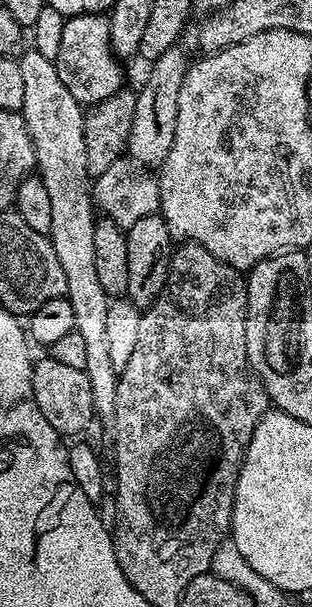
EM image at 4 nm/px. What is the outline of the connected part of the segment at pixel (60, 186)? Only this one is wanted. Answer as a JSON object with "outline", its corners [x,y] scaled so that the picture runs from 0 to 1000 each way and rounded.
{"outline":[[[96,77],[54,96],[54,102],[64,124],[77,130],[77,170],[64,185],[90,209],[90,222],[103,229],[119,290],[135,293],[141,308],[154,315],[154,328],[167,334],[167,374],[154,389],[179,414],[179,427],[192,427],[192,442],[205,445],[212,491],[231,499],[237,540],[256,552],[269,552],[269,565],[282,577],[272,611],[295,631],[304,682],[317,689],[353,690],[362,689],[372,671],[381,613],[359,605],[359,591],[346,585],[346,558],[333,552],[356,491],[340,488],[333,473],[308,455],[308,412],[295,402],[308,339],[295,329],[295,287],[282,282],[282,269],[269,255],[269,180],[244,163],[231,163],[231,150],[205,143],[173,104],[141,97],[141,91],[128,91]]]}

